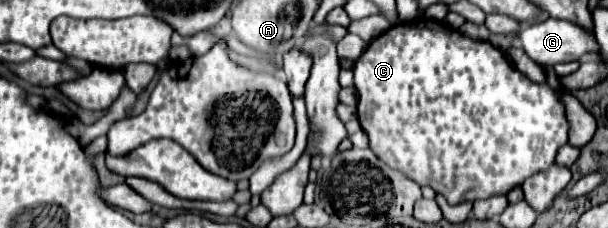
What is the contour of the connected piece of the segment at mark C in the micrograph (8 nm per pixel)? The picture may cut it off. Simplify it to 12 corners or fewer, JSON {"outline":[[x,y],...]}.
{"outline":[[422,17],[354,61],[370,149],[450,205],[568,143],[554,89]]}

